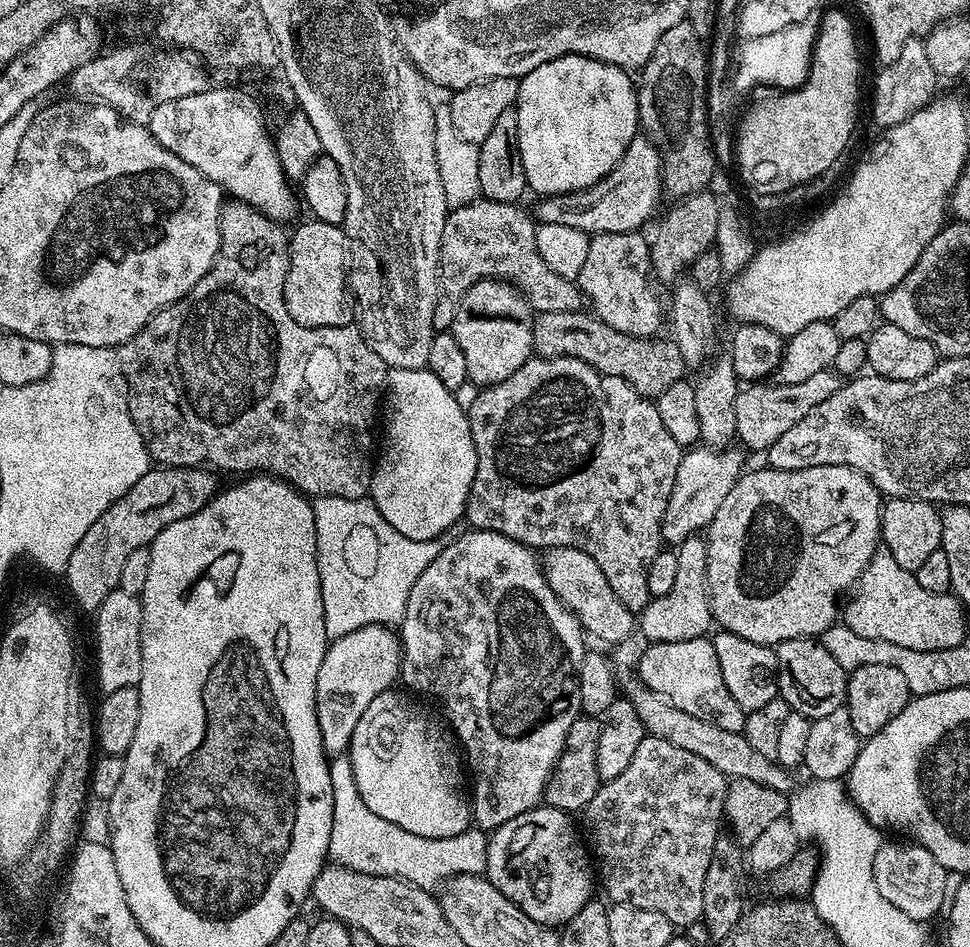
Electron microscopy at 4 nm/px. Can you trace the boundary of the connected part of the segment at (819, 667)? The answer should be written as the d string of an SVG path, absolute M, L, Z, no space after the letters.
M819 639L787 640L775 645L776 686L779 699L788 703L791 711L802 714L808 720L826 718L834 710L845 707L848 696L849 673L838 666Z

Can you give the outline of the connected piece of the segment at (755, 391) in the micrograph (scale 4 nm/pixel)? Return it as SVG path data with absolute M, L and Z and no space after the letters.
M829 370L793 384L752 382L741 387L736 393L736 405L734 406L736 435L739 443L745 449L767 450L783 432L790 430L790 426L794 426L800 419L806 418L806 414L810 414L810 410L814 410L814 406L826 402L826 398L830 398L830 394L834 394L834 390L838 390L841 383L841 377L837 376L835 371Z

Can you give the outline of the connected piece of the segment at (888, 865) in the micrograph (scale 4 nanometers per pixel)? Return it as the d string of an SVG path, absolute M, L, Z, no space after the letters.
M915 842L904 844L881 843L872 853L872 877L878 886L878 894L890 902L890 906L898 906L902 914L921 922L928 922L932 915L936 916L942 906L942 894L945 893L945 881L948 869L930 854L922 845Z

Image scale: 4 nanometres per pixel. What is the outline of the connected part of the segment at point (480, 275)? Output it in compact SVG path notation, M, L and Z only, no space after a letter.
M483 198L470 202L461 208L449 211L446 222L442 226L440 239L440 291L436 298L433 329L436 332L446 332L452 327L452 316L456 312L460 299L480 280L506 280L517 288L528 301L533 313L541 312L579 312L582 308L580 289L573 281L562 278L542 262L536 245L537 221L520 209L519 203L507 204L497 200Z

